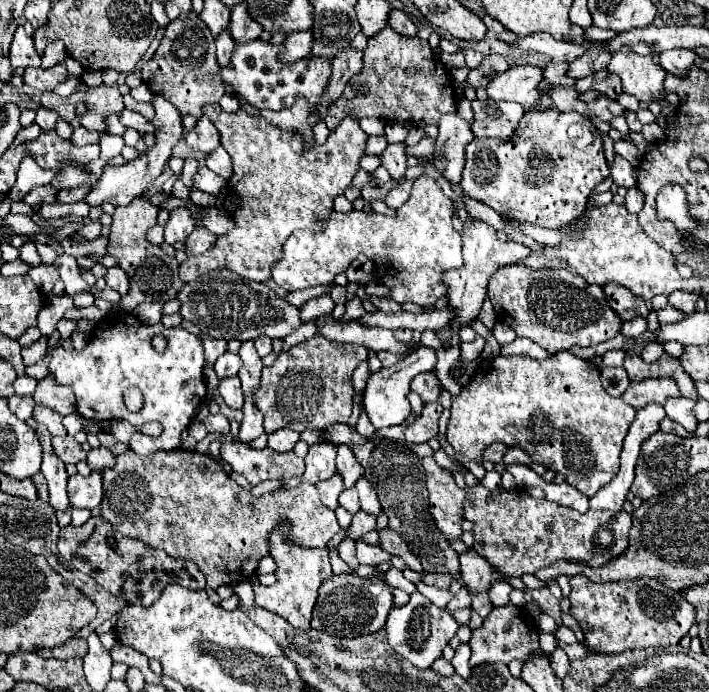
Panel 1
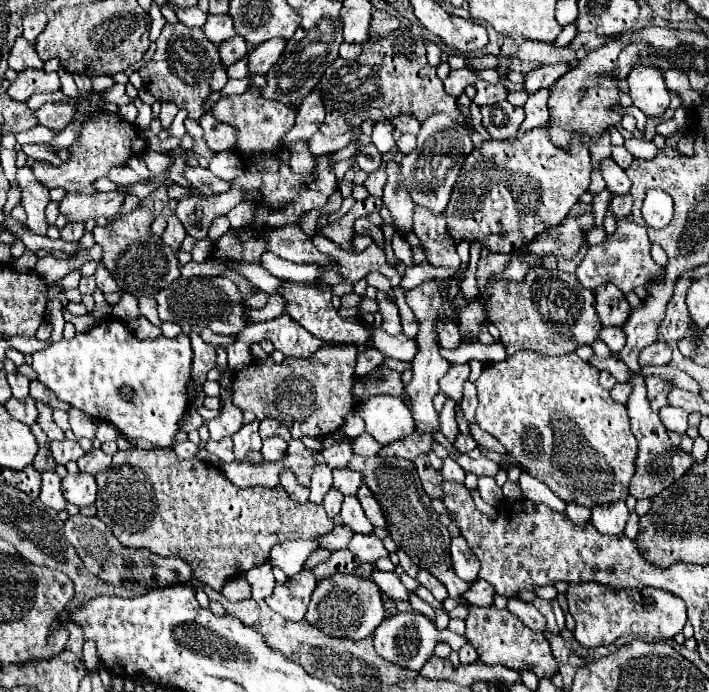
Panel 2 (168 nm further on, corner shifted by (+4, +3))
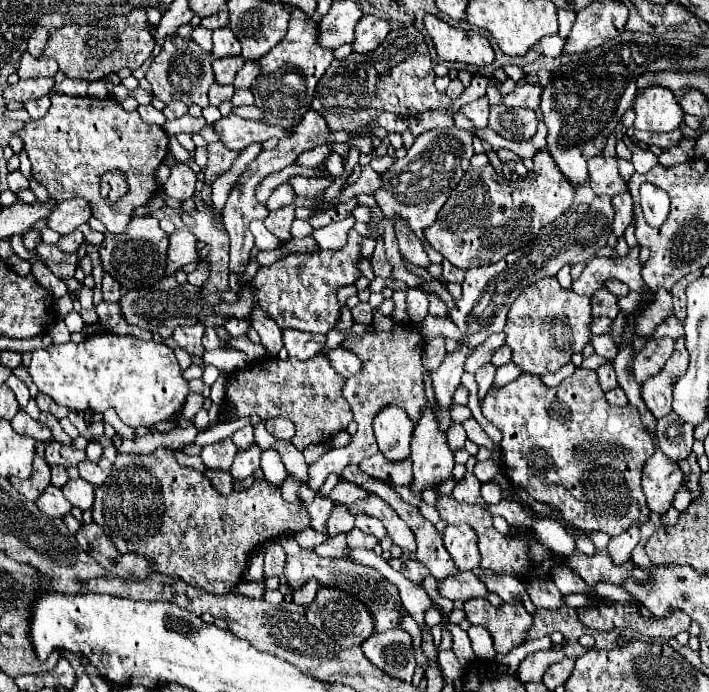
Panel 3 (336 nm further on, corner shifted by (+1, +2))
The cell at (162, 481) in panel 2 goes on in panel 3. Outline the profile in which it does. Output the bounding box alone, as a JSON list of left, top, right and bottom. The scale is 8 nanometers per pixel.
[91,448,309,594]

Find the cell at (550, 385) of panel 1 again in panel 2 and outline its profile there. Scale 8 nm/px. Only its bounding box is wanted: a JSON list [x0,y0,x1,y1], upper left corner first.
[476,351,638,507]

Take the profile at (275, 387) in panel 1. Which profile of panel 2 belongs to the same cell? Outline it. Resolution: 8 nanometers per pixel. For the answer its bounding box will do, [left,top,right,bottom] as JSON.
[234,345,358,439]

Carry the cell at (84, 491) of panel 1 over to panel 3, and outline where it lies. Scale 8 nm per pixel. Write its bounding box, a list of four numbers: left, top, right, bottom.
[63,478,93,510]

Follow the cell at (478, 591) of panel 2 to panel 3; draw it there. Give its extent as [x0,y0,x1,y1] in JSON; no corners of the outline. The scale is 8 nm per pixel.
[439,572,487,600]

